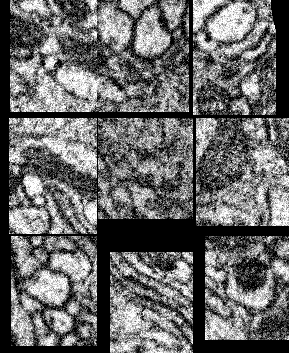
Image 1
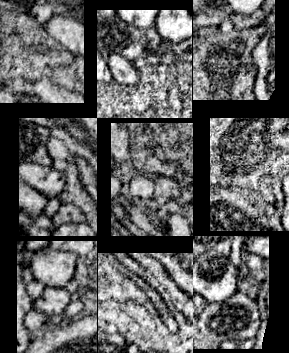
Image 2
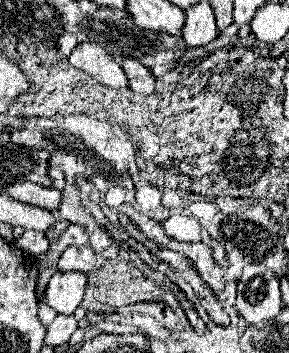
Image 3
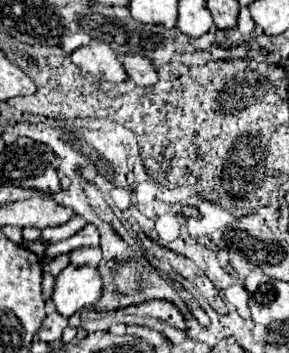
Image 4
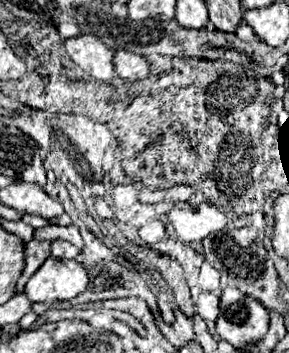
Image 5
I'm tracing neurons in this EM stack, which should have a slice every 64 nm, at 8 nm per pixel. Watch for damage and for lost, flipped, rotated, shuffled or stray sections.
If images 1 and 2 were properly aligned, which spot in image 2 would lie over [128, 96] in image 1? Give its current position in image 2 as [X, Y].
[143, 83]

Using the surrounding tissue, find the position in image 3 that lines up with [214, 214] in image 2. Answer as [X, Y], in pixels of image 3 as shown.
[224, 226]

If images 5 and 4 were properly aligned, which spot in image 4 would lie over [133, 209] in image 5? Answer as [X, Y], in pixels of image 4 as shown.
[151, 203]

